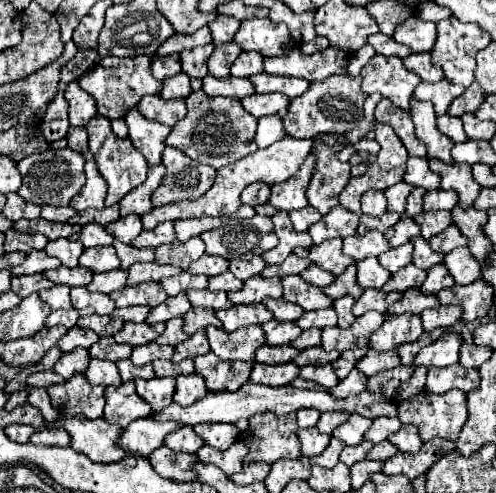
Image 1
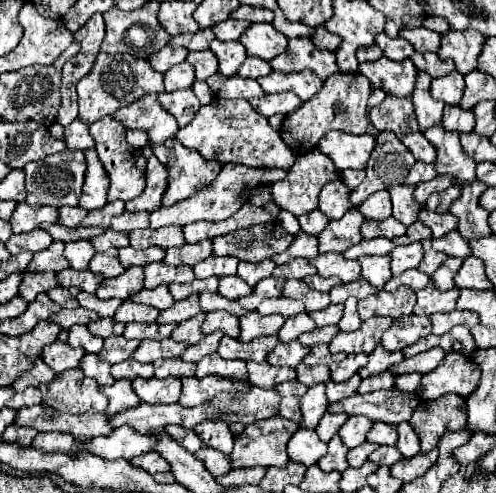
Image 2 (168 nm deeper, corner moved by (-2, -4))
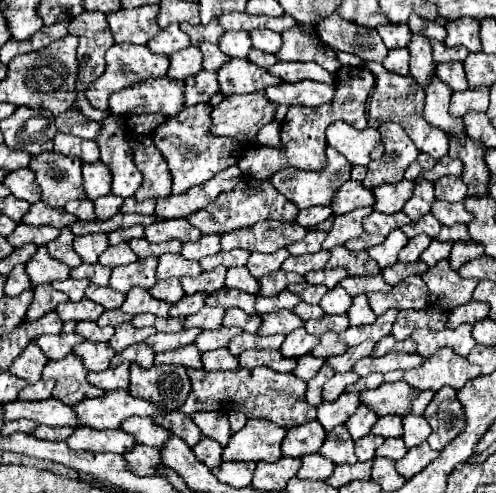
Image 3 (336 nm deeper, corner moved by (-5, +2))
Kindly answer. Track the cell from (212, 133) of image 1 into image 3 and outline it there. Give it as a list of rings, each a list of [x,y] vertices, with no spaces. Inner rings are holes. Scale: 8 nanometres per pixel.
[[[266,92],[226,96],[212,110],[212,132],[216,132],[216,136],[238,138],[242,146],[252,144],[256,128],[272,122],[276,108],[278,106],[268,100]]]

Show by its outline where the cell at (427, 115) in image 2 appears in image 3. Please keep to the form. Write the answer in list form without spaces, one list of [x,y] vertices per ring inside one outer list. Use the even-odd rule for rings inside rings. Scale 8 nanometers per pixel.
[[[412,34],[408,50],[410,50],[410,56],[412,56],[410,58],[410,74],[420,86],[426,86],[430,82],[432,72],[434,72],[430,40],[422,34]]]

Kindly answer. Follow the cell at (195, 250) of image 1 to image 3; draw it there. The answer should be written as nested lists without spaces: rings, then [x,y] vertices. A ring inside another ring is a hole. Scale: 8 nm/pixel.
[[[202,236],[200,240],[182,246],[182,256],[186,260],[202,260],[216,252],[220,252],[220,236]]]

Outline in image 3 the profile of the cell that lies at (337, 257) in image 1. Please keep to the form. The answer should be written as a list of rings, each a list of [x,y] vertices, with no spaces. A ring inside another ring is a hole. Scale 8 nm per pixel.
[[[336,246],[330,252],[332,252],[332,256],[326,262],[326,268],[340,266],[340,268],[346,268],[346,272],[350,276],[376,276],[376,274],[380,274],[378,264],[368,256],[366,250],[352,252],[344,246]]]

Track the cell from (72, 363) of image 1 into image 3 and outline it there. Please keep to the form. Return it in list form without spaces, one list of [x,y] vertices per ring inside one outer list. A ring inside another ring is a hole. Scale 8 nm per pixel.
[[[62,332],[62,334],[56,334],[56,336],[38,336],[36,338],[36,344],[44,352],[44,356],[50,358],[50,360],[60,360],[60,358],[68,356],[72,352],[72,348],[80,342],[84,342],[84,338],[76,336],[74,332],[72,334]]]

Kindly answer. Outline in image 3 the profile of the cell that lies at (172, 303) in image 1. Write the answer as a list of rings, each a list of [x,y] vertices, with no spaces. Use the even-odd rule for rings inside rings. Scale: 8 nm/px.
[[[198,292],[198,294],[186,294],[182,300],[178,300],[176,304],[172,304],[170,308],[170,316],[172,318],[178,318],[178,316],[190,316],[190,314],[196,314],[202,306],[204,306],[204,300],[206,300],[206,294],[204,292]]]

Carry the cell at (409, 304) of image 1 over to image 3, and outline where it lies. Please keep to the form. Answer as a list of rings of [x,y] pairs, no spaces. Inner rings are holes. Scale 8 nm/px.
[[[448,260],[430,266],[422,278],[428,284],[432,306],[444,310],[454,310],[456,306],[470,302],[472,292],[480,282],[476,278],[460,278],[458,272],[450,268]]]

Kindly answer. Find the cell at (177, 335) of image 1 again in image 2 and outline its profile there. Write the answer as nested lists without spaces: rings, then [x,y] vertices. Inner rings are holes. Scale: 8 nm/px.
[[[199,312],[197,316],[193,316],[193,318],[181,322],[181,324],[173,330],[171,338],[177,340],[177,342],[185,342],[185,344],[195,344],[195,342],[199,342],[199,340],[203,338],[203,334],[201,334],[203,316],[205,316],[205,314]]]

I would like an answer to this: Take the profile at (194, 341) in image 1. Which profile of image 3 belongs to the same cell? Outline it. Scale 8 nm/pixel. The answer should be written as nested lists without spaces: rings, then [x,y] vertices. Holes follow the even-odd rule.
[[[218,328],[218,330],[206,330],[196,338],[196,346],[200,348],[200,352],[208,352],[214,348],[224,348],[230,344],[230,340],[240,334],[240,328]]]

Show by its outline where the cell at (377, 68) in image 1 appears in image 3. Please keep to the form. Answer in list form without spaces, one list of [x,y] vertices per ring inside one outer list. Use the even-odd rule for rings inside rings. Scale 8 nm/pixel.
[[[394,48],[388,52],[388,58],[382,62],[386,70],[408,76],[408,60],[410,60],[410,52],[408,48]]]

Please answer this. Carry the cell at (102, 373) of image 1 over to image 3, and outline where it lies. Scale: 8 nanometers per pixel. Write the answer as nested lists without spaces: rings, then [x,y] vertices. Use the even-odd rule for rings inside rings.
[[[82,342],[82,344],[76,344],[72,352],[82,358],[88,370],[96,370],[96,372],[108,368],[110,358],[116,354],[110,344],[102,344],[102,342]]]

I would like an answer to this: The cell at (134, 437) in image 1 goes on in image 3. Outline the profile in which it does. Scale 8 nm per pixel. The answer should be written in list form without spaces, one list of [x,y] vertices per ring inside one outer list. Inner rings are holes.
[[[76,428],[76,432],[66,440],[66,444],[76,452],[116,452],[124,454],[136,442],[126,432],[116,430],[94,430],[94,428]]]

